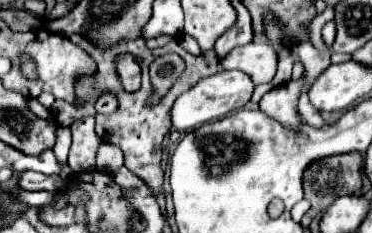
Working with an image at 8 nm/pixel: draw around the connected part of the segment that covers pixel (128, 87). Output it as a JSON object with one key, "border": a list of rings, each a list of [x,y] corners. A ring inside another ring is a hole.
{"border":[[[132,54],[116,56],[116,74],[126,92],[134,92],[140,88],[140,66],[136,64]]]}

